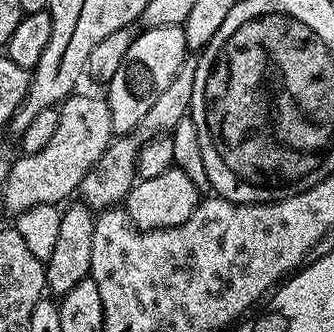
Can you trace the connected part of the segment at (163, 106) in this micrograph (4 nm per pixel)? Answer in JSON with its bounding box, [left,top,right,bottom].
[78,58,196,209]

